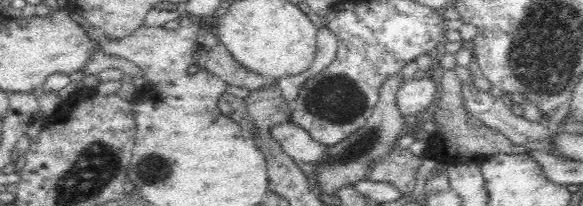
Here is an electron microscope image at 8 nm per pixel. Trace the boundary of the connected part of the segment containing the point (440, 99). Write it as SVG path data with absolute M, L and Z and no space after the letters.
M446 70L442 74L442 80L438 86L438 96L435 100L436 116L433 118L438 125L438 132L434 138L427 140L432 151L427 156L434 156L438 161L446 165L458 164L458 162L485 161L495 154L522 154L525 152L524 145L515 145L510 142L499 130L485 128L479 120L466 115L466 110L462 106L462 82L456 75L456 71Z

